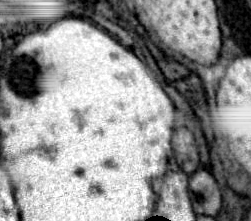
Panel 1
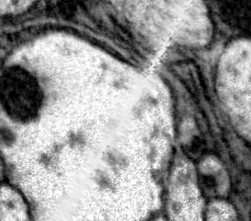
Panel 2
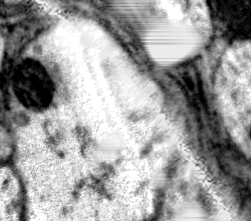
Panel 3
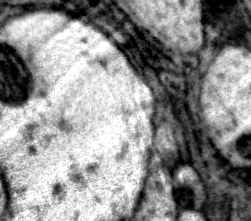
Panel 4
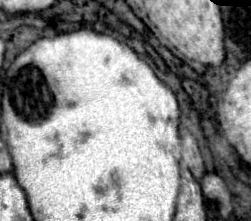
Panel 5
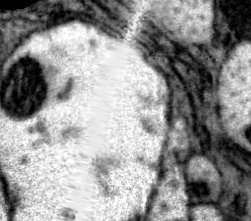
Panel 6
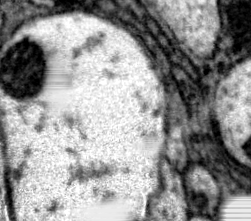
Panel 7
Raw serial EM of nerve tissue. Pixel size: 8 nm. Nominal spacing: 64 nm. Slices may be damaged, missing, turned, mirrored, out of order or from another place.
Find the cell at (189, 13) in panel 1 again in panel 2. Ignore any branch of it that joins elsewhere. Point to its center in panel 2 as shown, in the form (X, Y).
(158, 2)

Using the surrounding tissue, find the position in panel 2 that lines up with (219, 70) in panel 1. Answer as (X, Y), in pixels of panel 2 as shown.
(216, 56)

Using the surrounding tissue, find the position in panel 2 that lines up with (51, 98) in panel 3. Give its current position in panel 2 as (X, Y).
(39, 108)

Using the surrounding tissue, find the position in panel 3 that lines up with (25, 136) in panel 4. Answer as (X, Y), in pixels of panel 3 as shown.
(48, 142)

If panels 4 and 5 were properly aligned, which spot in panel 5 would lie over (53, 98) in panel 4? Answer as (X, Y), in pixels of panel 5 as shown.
(77, 115)

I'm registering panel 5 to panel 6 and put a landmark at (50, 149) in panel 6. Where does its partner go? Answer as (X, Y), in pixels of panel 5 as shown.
(68, 153)

